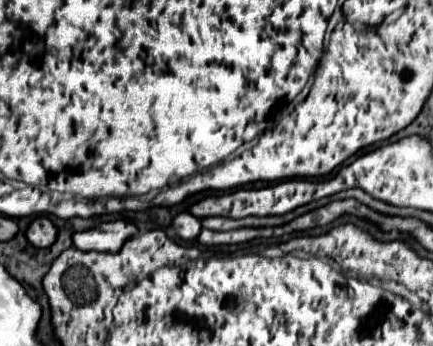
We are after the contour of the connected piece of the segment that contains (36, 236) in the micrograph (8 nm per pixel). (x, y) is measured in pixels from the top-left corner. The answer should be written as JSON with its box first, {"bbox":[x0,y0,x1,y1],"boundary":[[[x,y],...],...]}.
{"bbox":[25,217,57,247],"boundary":[[[37,217],[37,219],[33,219],[33,223],[29,223],[25,237],[35,247],[47,247],[47,245],[51,245],[51,241],[55,241],[55,233],[57,233],[57,229],[47,217]]]}

